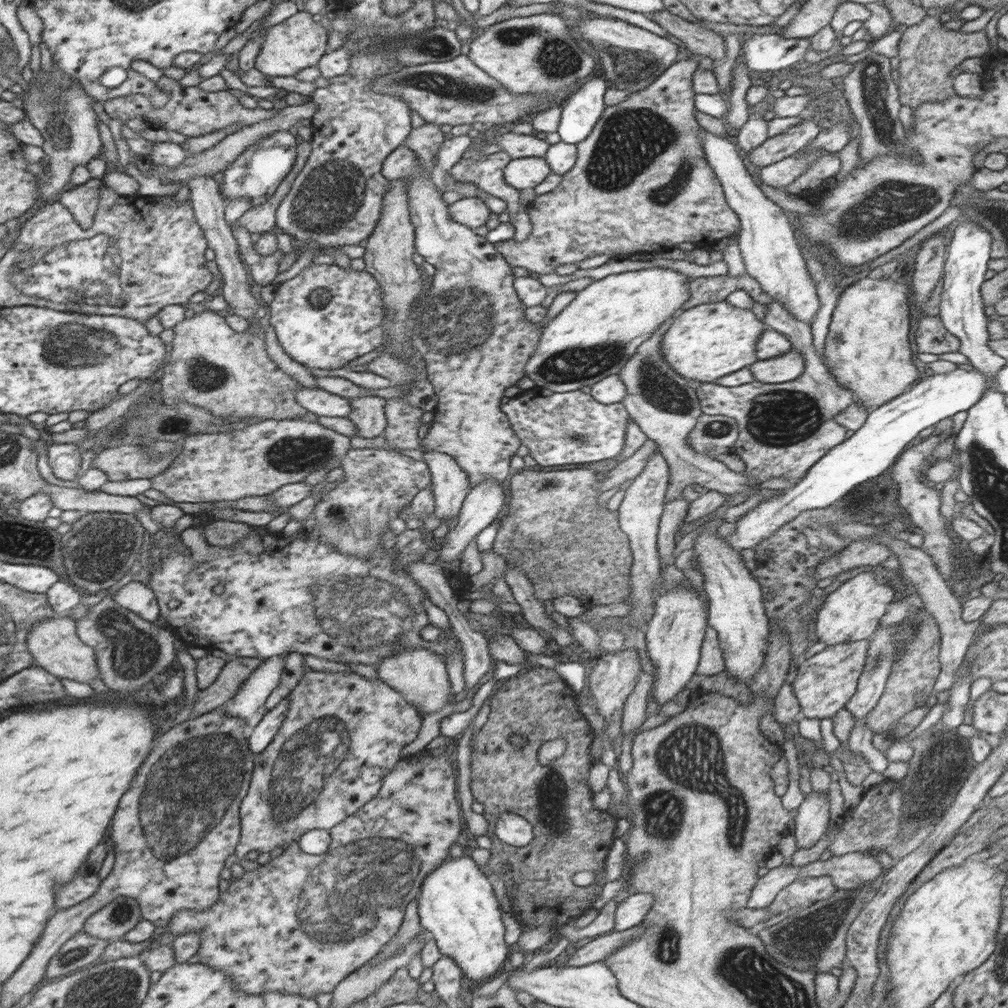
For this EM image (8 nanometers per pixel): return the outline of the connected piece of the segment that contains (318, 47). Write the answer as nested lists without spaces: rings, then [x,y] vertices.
[[[298,11],[286,20],[271,26],[265,34],[264,43],[256,57],[255,68],[268,78],[294,77],[305,68],[315,67],[329,51],[328,30],[312,19],[312,13]]]

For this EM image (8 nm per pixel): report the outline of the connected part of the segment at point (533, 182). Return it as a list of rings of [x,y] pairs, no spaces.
[[[544,157],[512,159],[503,170],[506,184],[518,191],[536,188],[550,173],[550,167]]]

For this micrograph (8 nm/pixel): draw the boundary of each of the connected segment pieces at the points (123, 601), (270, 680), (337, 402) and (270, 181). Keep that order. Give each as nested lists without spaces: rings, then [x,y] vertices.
[[[130,582],[120,588],[112,598],[124,608],[150,622],[159,617],[159,604],[154,592],[140,582]]]
[[[290,653],[263,660],[238,692],[221,706],[222,711],[231,717],[238,716],[248,720],[250,729],[255,727],[268,711],[265,702],[278,686],[288,656]]]
[[[302,386],[299,391],[295,392],[295,399],[307,412],[312,412],[318,416],[347,417],[351,411],[350,403],[346,398],[326,392],[320,387],[308,388]]]
[[[277,130],[274,134],[263,138],[258,144],[253,144],[225,170],[219,192],[228,200],[247,196],[251,203],[259,205],[270,200],[270,197],[280,186],[280,182],[290,175],[297,157],[297,144],[294,135],[284,130]]]

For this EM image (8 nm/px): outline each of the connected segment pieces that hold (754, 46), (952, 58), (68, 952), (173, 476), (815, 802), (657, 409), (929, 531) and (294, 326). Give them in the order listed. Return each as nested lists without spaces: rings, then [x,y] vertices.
[[[777,33],[755,34],[755,35],[752,35],[751,37],[748,37],[748,40],[741,40],[742,36],[739,36],[739,35],[738,35],[738,37],[740,38],[740,41],[741,41],[742,55],[744,55],[744,60],[746,60],[746,65],[748,65],[748,69],[750,69],[750,71],[758,71],[760,73],[766,73],[766,72],[770,72],[770,71],[771,72],[780,72],[780,71],[782,72],[782,71],[785,71],[786,68],[787,69],[789,67],[796,68],[798,66],[803,65],[806,51],[811,48],[811,44],[812,44],[812,42],[810,41],[810,38],[789,38],[789,39],[787,39],[787,38],[780,36]]]
[[[933,15],[914,26],[904,28],[904,36],[900,38],[898,57],[898,90],[912,113],[920,104],[940,102],[957,94],[952,92],[956,77],[950,76],[954,68],[968,58],[982,58],[989,50],[989,39],[984,30],[964,32],[947,30],[939,21],[939,16]]]
[[[83,931],[78,932],[63,944],[58,954],[47,964],[44,977],[64,977],[94,964],[109,944],[110,940],[102,940]]]
[[[298,418],[266,420],[238,427],[226,433],[193,434],[183,442],[182,454],[163,474],[151,479],[151,488],[159,490],[174,502],[216,502],[243,499],[245,496],[270,495],[285,484],[302,482],[315,470],[328,464],[341,468],[342,459],[350,450],[350,436],[338,434],[318,422]]]
[[[811,791],[798,808],[794,819],[794,836],[800,848],[813,847],[827,832],[830,802],[828,794]]]
[[[671,321],[664,322],[650,339],[645,340],[637,348],[635,355],[620,369],[618,375],[627,388],[622,404],[636,423],[649,438],[649,443],[659,447],[661,455],[669,464],[669,487],[665,500],[671,501],[682,497],[682,490],[690,484],[700,484],[705,490],[718,491],[725,495],[748,494],[748,498],[760,497],[764,502],[774,499],[783,490],[761,489],[756,491],[750,486],[743,473],[732,471],[714,457],[700,454],[689,448],[687,434],[694,428],[698,417],[703,413],[700,401],[689,379],[680,376],[661,355],[660,345]]]
[[[952,418],[941,420],[935,424],[935,428],[936,430],[929,437],[922,440],[919,445],[905,448],[892,468],[892,478],[899,484],[899,505],[908,512],[908,518],[919,528],[919,532],[922,532],[924,544],[921,549],[932,558],[938,572],[950,584],[953,593],[958,598],[964,595],[969,598],[970,591],[968,591],[968,586],[970,585],[970,577],[966,570],[961,569],[960,564],[956,564],[956,555],[953,552],[955,549],[947,537],[948,531],[942,526],[944,522],[941,522],[938,516],[941,491],[934,490],[933,484],[926,484],[918,479],[921,472],[924,472],[927,465],[929,465],[926,457],[930,456],[934,448],[952,434]]]
[[[308,265],[297,276],[275,287],[274,300],[269,305],[269,325],[274,327],[279,344],[296,362],[309,368],[336,370],[372,350],[386,346],[384,319],[387,310],[383,301],[383,288],[366,270],[342,268],[338,265]]]

